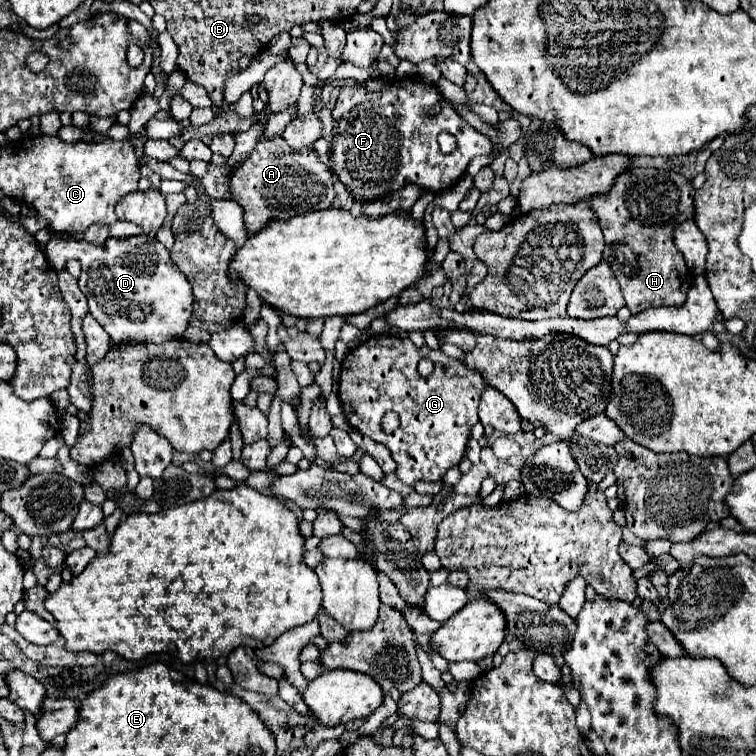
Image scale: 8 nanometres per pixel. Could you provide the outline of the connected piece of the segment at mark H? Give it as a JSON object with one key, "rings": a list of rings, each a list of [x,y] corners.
{"rings":[[[631,167],[617,177],[611,193],[591,199],[605,235],[603,259],[611,265],[631,315],[649,307],[681,307],[687,301],[693,277],[675,249],[673,229],[695,213],[691,191],[691,183],[679,173]]]}

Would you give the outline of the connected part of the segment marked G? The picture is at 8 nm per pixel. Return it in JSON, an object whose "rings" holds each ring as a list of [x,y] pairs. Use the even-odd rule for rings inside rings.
{"rings":[[[373,335],[371,339],[359,343],[343,359],[339,375],[339,399],[347,423],[373,441],[387,445],[391,457],[397,463],[395,475],[411,487],[417,481],[441,481],[453,465],[459,465],[471,437],[471,427],[479,421],[477,405],[483,389],[483,377],[477,371],[467,369],[465,363],[447,357],[441,349],[429,349],[427,345],[417,347],[407,337],[403,339],[397,335]],[[421,357],[429,357],[435,363],[435,369],[429,377],[421,377],[417,373],[417,363]],[[387,411],[395,411],[401,421],[399,429],[395,429],[393,433],[385,433],[381,429],[381,419]]]}

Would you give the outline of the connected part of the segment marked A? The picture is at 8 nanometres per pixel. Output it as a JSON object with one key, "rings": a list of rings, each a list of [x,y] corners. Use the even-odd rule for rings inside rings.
{"rings":[[[281,135],[267,139],[259,137],[255,149],[231,175],[231,193],[245,209],[247,233],[257,233],[269,221],[287,219],[307,211],[329,209],[335,197],[333,177],[329,167],[311,149],[289,149]]]}

